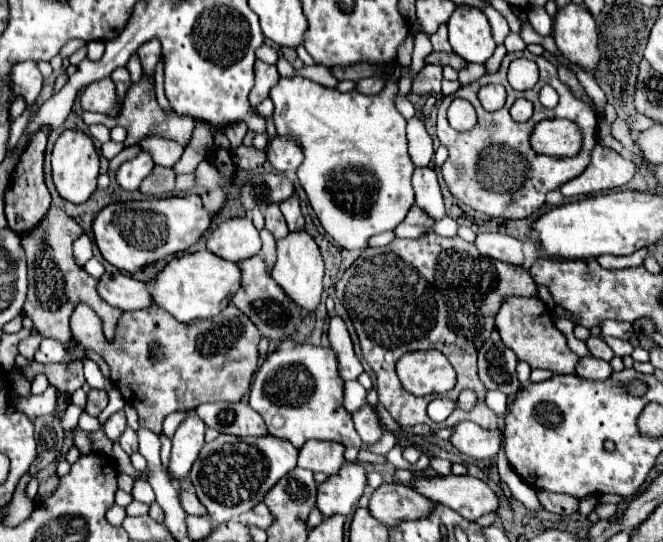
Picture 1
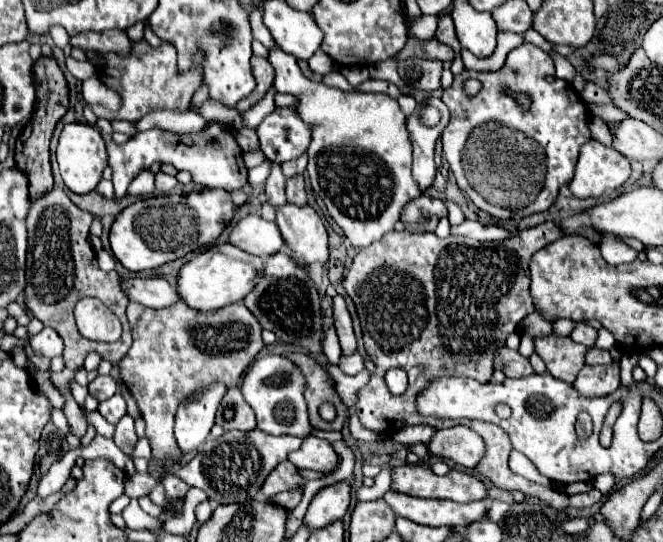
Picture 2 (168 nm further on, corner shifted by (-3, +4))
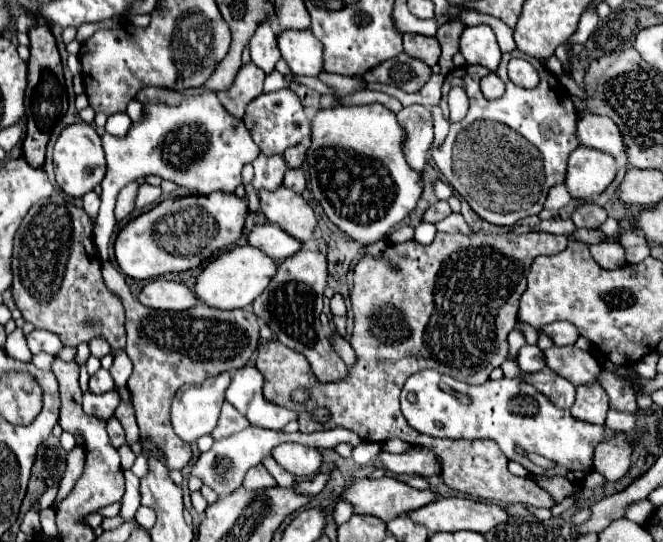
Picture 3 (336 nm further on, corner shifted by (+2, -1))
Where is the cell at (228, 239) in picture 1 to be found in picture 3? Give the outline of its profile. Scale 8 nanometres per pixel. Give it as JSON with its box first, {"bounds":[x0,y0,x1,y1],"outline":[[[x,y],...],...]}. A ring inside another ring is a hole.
{"bounds":[248,223,302,263],"outline":[[[274,223],[256,225],[248,237],[248,243],[262,249],[266,255],[272,255],[278,263],[296,255],[302,249],[302,241],[294,239],[280,225]]]}

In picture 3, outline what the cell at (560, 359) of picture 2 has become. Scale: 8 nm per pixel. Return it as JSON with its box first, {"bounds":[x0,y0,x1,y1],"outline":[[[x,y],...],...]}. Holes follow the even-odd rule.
{"bounds":[544,345,602,385],"outline":[[[574,345],[568,347],[556,347],[544,351],[546,365],[552,371],[558,371],[558,375],[570,379],[574,385],[586,385],[586,383],[598,383],[598,377],[602,373],[600,363],[592,357],[588,351],[580,351]]]}

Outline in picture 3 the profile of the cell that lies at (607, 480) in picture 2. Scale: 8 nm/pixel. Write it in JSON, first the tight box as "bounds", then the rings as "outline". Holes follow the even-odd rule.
{"bounds":[594,433,632,481],"outline":[[[616,433],[612,439],[600,443],[594,453],[594,469],[598,469],[606,481],[618,481],[630,467],[632,443],[626,433]]]}

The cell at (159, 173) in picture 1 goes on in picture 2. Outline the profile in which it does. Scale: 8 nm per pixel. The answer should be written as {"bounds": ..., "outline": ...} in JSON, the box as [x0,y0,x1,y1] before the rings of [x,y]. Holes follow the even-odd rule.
{"bounds":[129,170,155,196],"outline":[[[143,170],[129,186],[129,194],[133,196],[151,196],[155,192],[155,172]]]}

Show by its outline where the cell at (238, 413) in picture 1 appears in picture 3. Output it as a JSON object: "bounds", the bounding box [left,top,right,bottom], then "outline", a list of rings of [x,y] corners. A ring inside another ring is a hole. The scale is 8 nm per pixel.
{"bounds":[210,403,246,441],"outline":[[[224,403],[222,405],[222,413],[220,413],[220,421],[218,421],[218,427],[210,433],[216,441],[218,439],[224,439],[224,437],[230,437],[232,433],[238,433],[246,427],[246,417],[244,415],[238,415],[238,411],[234,407],[230,407],[230,403]]]}

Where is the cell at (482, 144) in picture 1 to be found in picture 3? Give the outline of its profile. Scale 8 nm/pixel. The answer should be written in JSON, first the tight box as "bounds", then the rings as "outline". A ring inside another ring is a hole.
{"bounds":[432,51,580,227],"outline":[[[520,51],[504,53],[496,75],[506,75],[502,77],[506,93],[498,99],[486,99],[480,91],[480,79],[490,73],[486,67],[464,65],[452,69],[442,85],[440,107],[444,119],[450,119],[448,91],[452,87],[462,87],[466,91],[470,107],[462,121],[450,123],[450,131],[442,145],[432,149],[434,163],[456,193],[462,195],[484,221],[508,227],[524,217],[538,215],[544,209],[548,189],[564,183],[568,155],[580,145],[574,139],[576,109],[570,101],[570,93],[564,93],[562,83],[554,75],[552,81],[546,77],[540,79],[534,89],[514,85],[506,73],[506,65],[512,57],[532,63],[538,75],[552,75],[534,57],[522,57]]]}

